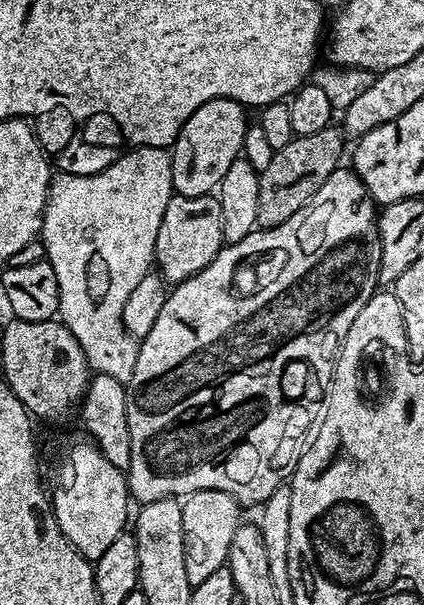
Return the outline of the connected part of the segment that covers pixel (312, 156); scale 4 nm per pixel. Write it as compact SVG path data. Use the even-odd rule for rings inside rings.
M329 125L314 134L294 136L284 148L273 152L270 164L259 177L256 224L261 230L284 224L312 199L330 173L339 168L344 142L343 132Z

